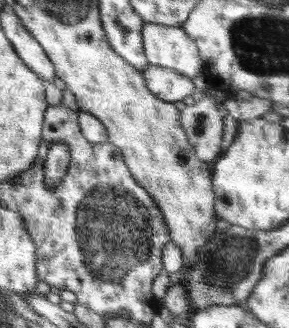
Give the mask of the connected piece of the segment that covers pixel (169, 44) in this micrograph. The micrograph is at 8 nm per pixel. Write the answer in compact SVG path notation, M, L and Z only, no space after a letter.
M145 23L141 35L149 65L173 69L190 79L203 72L204 65L198 49L181 27Z

